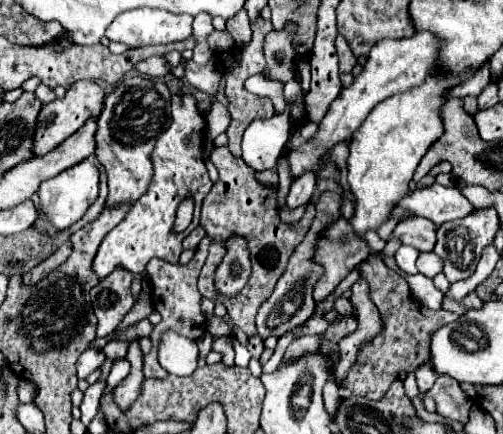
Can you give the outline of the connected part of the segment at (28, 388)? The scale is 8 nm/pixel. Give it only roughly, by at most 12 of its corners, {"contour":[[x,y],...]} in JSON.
{"contour":[[18,382],[20,402],[32,402],[36,398],[34,382]]}

